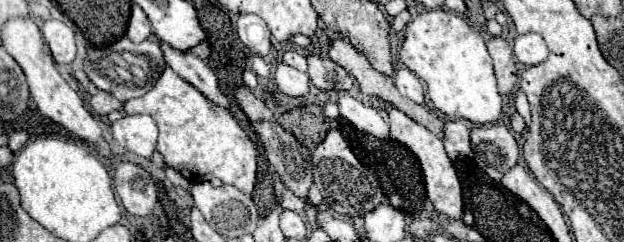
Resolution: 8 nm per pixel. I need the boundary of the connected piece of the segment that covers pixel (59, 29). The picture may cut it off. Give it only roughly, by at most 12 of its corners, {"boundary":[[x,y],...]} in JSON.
{"boundary":[[49,19],[41,33],[59,65],[77,55],[75,33],[61,21]]}

